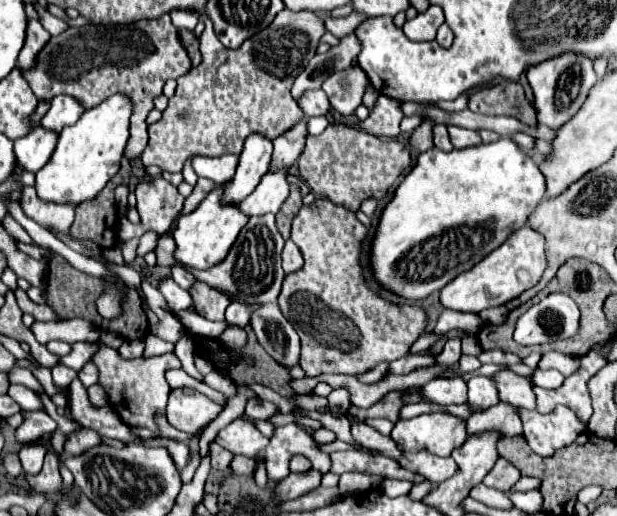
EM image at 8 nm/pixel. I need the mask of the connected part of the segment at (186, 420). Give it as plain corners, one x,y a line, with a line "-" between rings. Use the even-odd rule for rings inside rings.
176,388
170,392
166,414
168,422
186,434
196,434
204,424
212,422
222,412
222,406
210,400
196,388

